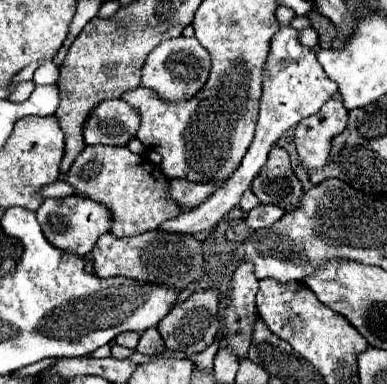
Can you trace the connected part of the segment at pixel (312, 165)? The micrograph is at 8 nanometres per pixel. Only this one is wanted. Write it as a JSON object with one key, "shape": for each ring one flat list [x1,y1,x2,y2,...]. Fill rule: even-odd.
{"shape":[[329,99,317,115,303,119,295,127,295,147,299,165,307,171,321,171,327,165,331,141,347,125,347,111,339,99]]}

